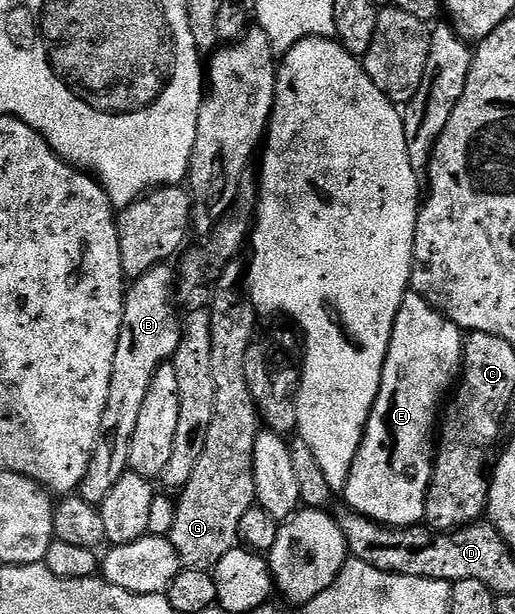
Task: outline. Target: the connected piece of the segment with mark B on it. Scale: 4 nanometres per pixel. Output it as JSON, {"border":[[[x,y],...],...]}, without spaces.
{"border":[[[162,264],[151,268],[151,272],[147,272],[142,278],[136,279],[125,291],[125,311],[123,312],[123,324],[121,325],[121,331],[119,332],[119,344],[115,348],[115,364],[111,368],[111,388],[107,392],[107,408],[103,412],[103,420],[101,421],[101,427],[99,428],[99,436],[97,437],[97,443],[93,449],[93,455],[91,456],[91,464],[87,468],[85,473],[85,479],[81,481],[79,487],[79,497],[83,500],[90,502],[92,506],[100,507],[103,500],[107,500],[107,492],[111,492],[111,488],[115,488],[115,483],[119,481],[119,476],[123,476],[129,470],[129,449],[131,448],[131,436],[135,436],[135,420],[139,420],[139,412],[143,408],[143,399],[147,396],[147,388],[151,388],[151,380],[155,376],[155,372],[159,372],[159,368],[166,365],[172,359],[175,348],[179,348],[179,340],[181,339],[181,327],[182,323],[179,321],[179,314],[177,318],[177,310],[173,307],[173,298],[175,299],[175,270],[172,265]]]}

